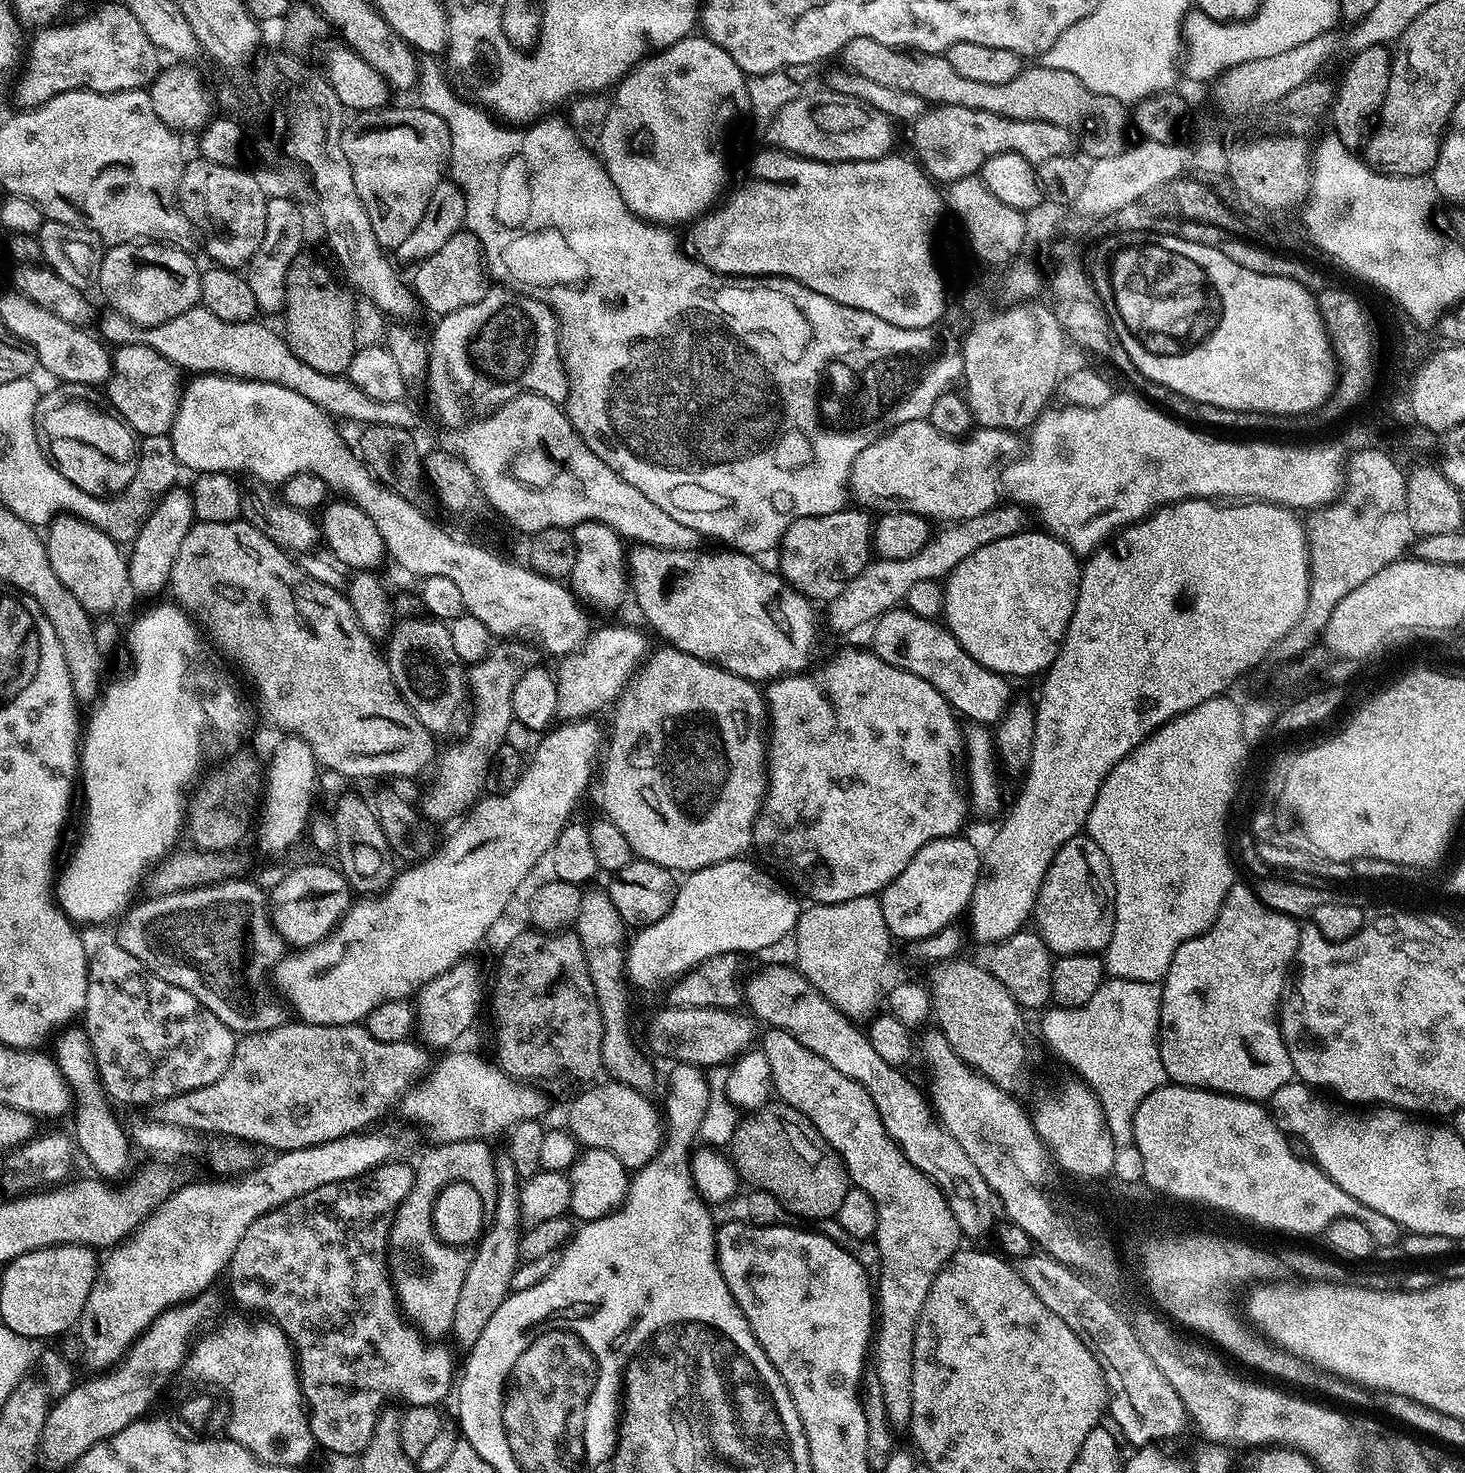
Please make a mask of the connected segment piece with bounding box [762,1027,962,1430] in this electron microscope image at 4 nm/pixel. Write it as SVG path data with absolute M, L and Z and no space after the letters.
M769 1027L768 1032L764 1036L764 1044L762 1051L766 1054L766 1062L770 1062L770 1074L772 1075L772 1086L775 1095L779 1097L783 1103L789 1104L794 1110L798 1110L806 1118L810 1118L810 1122L822 1134L822 1138L826 1138L826 1142L830 1142L832 1149L839 1154L843 1160L845 1168L848 1170L849 1181L855 1187L866 1190L866 1194L870 1194L870 1198L874 1198L874 1206L878 1210L878 1230L874 1237L876 1249L880 1251L880 1266L878 1275L880 1275L880 1284L875 1285L874 1296L878 1301L878 1323L874 1328L874 1347L870 1352L870 1360L876 1363L875 1383L882 1386L882 1399L885 1402L886 1414L888 1415L888 1423L893 1429L907 1429L912 1422L912 1363L914 1362L914 1330L918 1326L918 1318L922 1306L926 1302L926 1294L930 1292L930 1286L934 1282L936 1275L943 1270L945 1264L951 1260L952 1256L961 1247L962 1233L958 1222L954 1218L954 1214L950 1210L950 1206L946 1202L944 1193L936 1183L931 1180L926 1174L922 1174L917 1168L912 1165L906 1157L904 1151L897 1146L890 1138L890 1134L886 1130L886 1126L882 1126L882 1118L878 1118L878 1110L874 1106L874 1102L870 1098L870 1094L864 1089L864 1085L857 1082L854 1078L846 1078L846 1074L842 1074L838 1070L834 1070L834 1066L830 1066L830 1062L826 1062L822 1058L818 1058L818 1054L814 1054L810 1050L806 1050L806 1046L802 1046L790 1033L784 1032L781 1028Z

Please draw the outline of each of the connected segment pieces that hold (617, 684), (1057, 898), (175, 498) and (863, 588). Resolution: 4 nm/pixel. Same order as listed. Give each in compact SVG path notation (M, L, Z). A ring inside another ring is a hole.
M600 628L589 631L583 644L575 652L568 653L559 661L560 669L555 669L558 690L557 717L571 722L591 717L592 712L600 712L604 707L615 705L616 699L624 691L624 685L645 659L644 636L636 628Z
M1086 834L1068 839L1048 867L1036 900L1034 924L1049 951L1069 956L1105 950L1113 936L1113 896L1113 872L1106 854Z
M184 486L169 489L155 507L144 516L136 539L130 544L132 553L129 551L126 556L128 587L133 593L136 591L140 596L156 596L163 588L165 591L169 587L174 570L174 558L178 558L182 538L186 538L186 534L192 529L195 520L192 494Z
M1008 504L1006 508L997 506L989 512L978 514L974 518L954 520L943 525L940 533L933 535L918 550L918 554L910 554L910 558L897 560L873 559L833 600L827 601L828 624L836 632L852 632L855 628L871 625L879 620L880 615L892 608L899 608L905 603L913 585L931 580L943 581L962 562L962 558L970 558L974 550L982 550L982 546L990 546L990 542L998 542L998 538L1010 538L1015 532L1025 527L1025 511L1019 505Z

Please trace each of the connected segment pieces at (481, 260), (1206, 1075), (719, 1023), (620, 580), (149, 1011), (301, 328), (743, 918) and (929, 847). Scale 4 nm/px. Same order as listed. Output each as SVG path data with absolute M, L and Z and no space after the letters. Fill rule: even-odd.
M461 230L442 246L430 258L419 261L416 272L414 291L417 301L424 304L437 317L445 316L447 312L462 310L462 306L474 306L474 302L482 302L490 287L490 276L486 271L484 247L474 233Z
M1236 882L1226 894L1215 922L1203 934L1182 942L1182 946L1178 946L1178 950L1174 950L1170 970L1164 975L1160 990L1160 1057L1171 1083L1182 1084L1186 1088L1206 1088L1209 1092L1223 1092L1225 1096L1239 1096L1241 1100L1255 1100L1257 1102L1271 1101L1272 1096L1279 1088L1290 1083L1294 1073L1290 1054L1286 1050L1284 1039L1280 1033L1278 1009L1286 991L1290 965L1296 959L1299 937L1300 924L1293 917L1270 910L1256 897L1255 891L1249 885L1247 888L1246 885Z
M664 1006L661 1012L653 1014L652 1021L648 1024L647 1051L653 1057L661 1056L676 1064L695 1064L705 1070L716 1065L727 1065L751 1045L748 1043L752 1040L753 1021L747 1015L739 1016L738 1013L739 1011L727 1008Z
M584 520L575 525L571 533L577 550L577 561L574 562L570 577L572 595L593 613L614 611L623 602L624 595L629 595L630 592L625 541L613 528L597 520Z
M115 942L91 949L82 1026L92 1043L104 1091L117 1105L150 1106L159 1100L218 1082L218 1078L226 1074L230 1058L234 1058L238 1039L237 1033L229 1030L210 1010L206 1010L206 1006L202 1006L194 994L186 994L186 990L170 986L170 982L158 978L142 961L134 958L134 954L126 954L126 950L122 950L122 946Z
M307 254L296 256L290 262L290 270L286 270L286 298L282 309L284 341L306 366L314 366L314 370L331 376L347 373L350 358L354 358L358 347L357 301L352 300L353 293L345 288L322 261Z
M737 858L687 873L683 877L684 884L682 880L677 887L676 897L667 914L647 928L639 929L633 940L631 937L626 948L626 975L629 981L640 988L648 988L651 984L663 985L697 968L711 956L721 956L727 952L760 952L763 948L774 947L787 932L789 935L795 929L802 904L779 884L781 881L771 871L768 872L751 864L748 858Z
M960 834L943 836L922 846L906 870L879 893L882 918L886 918L888 931L897 941L915 942L932 936L965 915L974 886L982 875L982 852L962 837Z

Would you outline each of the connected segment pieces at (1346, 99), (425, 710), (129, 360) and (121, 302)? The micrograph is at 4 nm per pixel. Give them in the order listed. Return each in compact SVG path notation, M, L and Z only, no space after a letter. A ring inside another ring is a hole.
M1385 45L1370 46L1370 50L1362 50L1351 57L1348 69L1344 72L1344 77L1338 84L1338 95L1334 100L1334 107L1331 109L1331 119L1336 119L1334 134L1348 148L1360 150L1368 143L1369 136L1372 135L1374 125L1377 123L1382 106L1386 102L1386 90L1390 86L1390 70L1392 69L1392 52Z
M435 618L404 620L395 625L387 641L386 659L400 696L414 710L418 722L433 737L456 738L470 723L470 693L465 661L454 650L447 623ZM457 735L457 736L456 736Z
M122 344L112 352L112 377L106 391L118 416L137 437L169 435L180 409L182 395L181 369L171 364L158 350L145 344Z
M137 242L134 244L113 244L105 251L98 288L104 291L109 300L111 311L122 314L131 324L152 328L156 324L166 322L170 318L178 318L178 314L186 314L186 310L200 304L200 274L196 268L196 260L183 247L173 246L167 242Z

